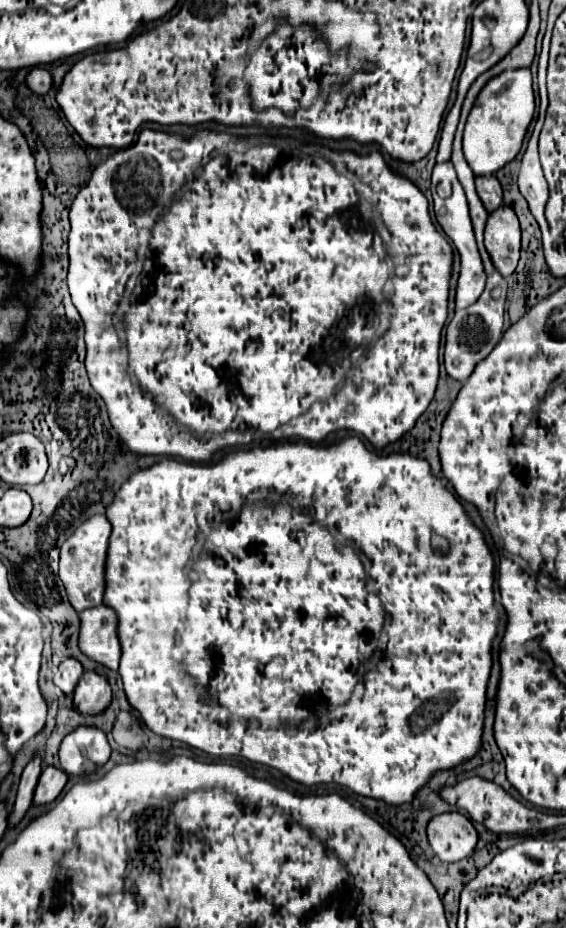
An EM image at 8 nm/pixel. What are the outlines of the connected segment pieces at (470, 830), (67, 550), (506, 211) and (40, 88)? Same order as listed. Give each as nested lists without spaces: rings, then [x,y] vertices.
[[[454,811],[436,815],[428,823],[428,841],[440,861],[454,863],[472,855],[478,833],[466,815]]]
[[[94,515],[86,519],[74,535],[62,545],[60,551],[60,579],[66,587],[68,599],[72,607],[80,613],[84,609],[98,607],[102,603],[104,593],[104,555],[108,551],[108,539],[110,539],[110,523],[104,519],[104,515]]]
[[[502,205],[490,213],[484,231],[484,245],[500,275],[510,277],[516,271],[520,257],[520,223],[510,207]]]
[[[34,67],[34,69],[26,75],[26,85],[28,85],[34,93],[44,95],[44,93],[48,93],[48,89],[52,87],[52,77],[50,77],[50,73],[48,73],[46,69]]]

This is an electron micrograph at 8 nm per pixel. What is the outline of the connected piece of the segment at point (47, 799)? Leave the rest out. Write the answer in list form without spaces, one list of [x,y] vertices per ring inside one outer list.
[[[46,767],[38,779],[34,791],[34,805],[48,805],[52,803],[64,789],[68,775],[56,767]]]

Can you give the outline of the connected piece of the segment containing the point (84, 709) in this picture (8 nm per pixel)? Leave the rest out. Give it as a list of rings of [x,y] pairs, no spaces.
[[[86,671],[74,691],[74,709],[80,715],[100,715],[112,701],[112,689],[108,681],[92,671]]]

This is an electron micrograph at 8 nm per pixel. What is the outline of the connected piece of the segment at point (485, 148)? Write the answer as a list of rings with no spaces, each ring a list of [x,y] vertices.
[[[528,69],[504,71],[480,91],[464,129],[464,157],[474,175],[494,175],[522,149],[524,135],[534,117],[534,91]]]

